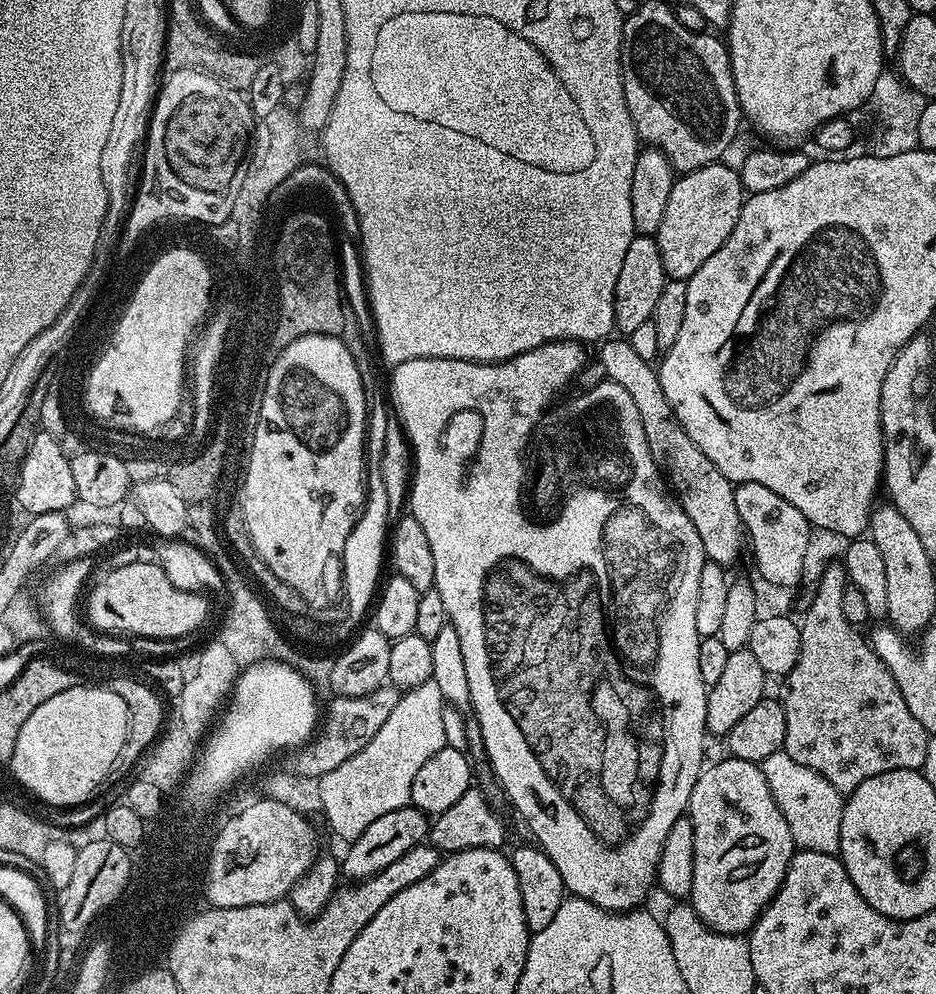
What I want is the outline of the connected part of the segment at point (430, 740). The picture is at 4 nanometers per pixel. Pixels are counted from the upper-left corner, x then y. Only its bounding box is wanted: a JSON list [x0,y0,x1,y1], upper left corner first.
[320,679,448,841]

